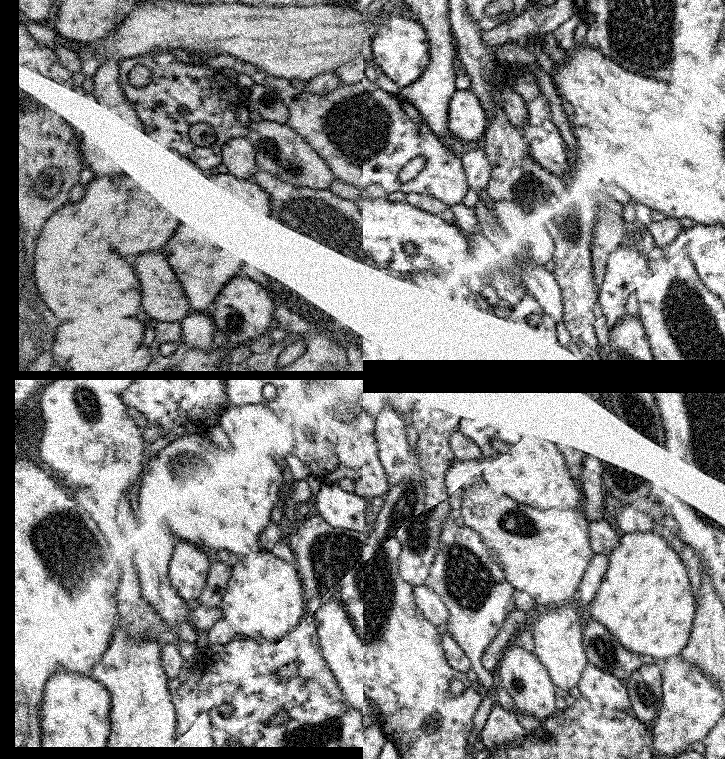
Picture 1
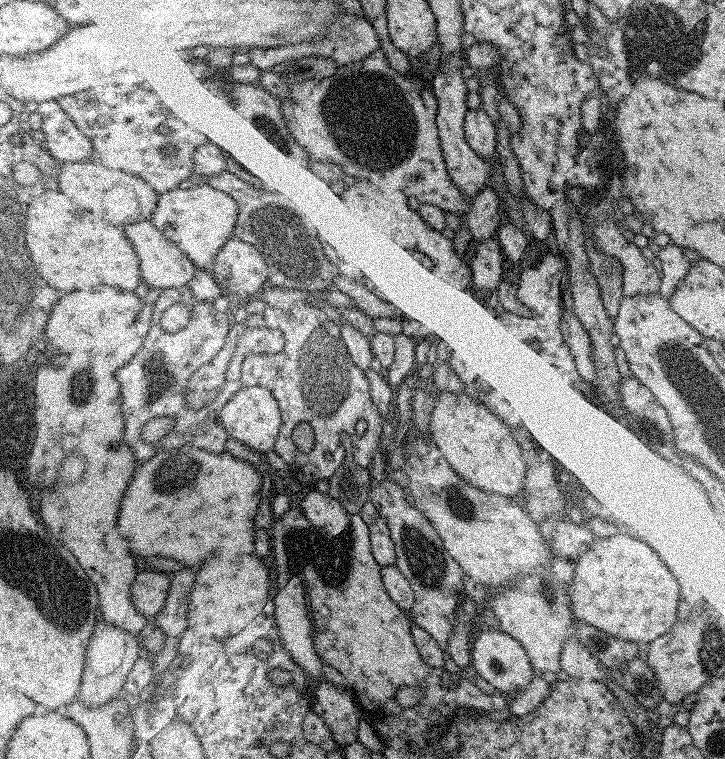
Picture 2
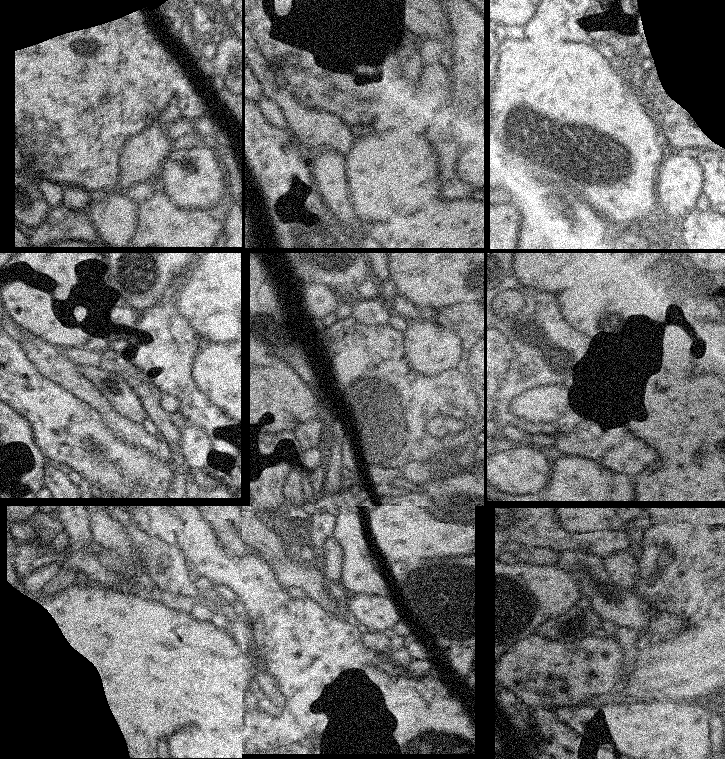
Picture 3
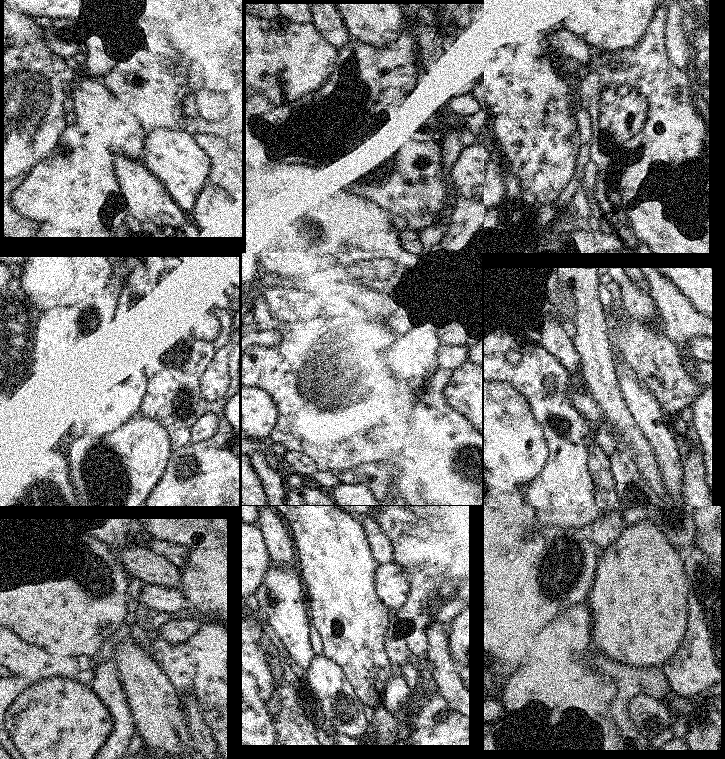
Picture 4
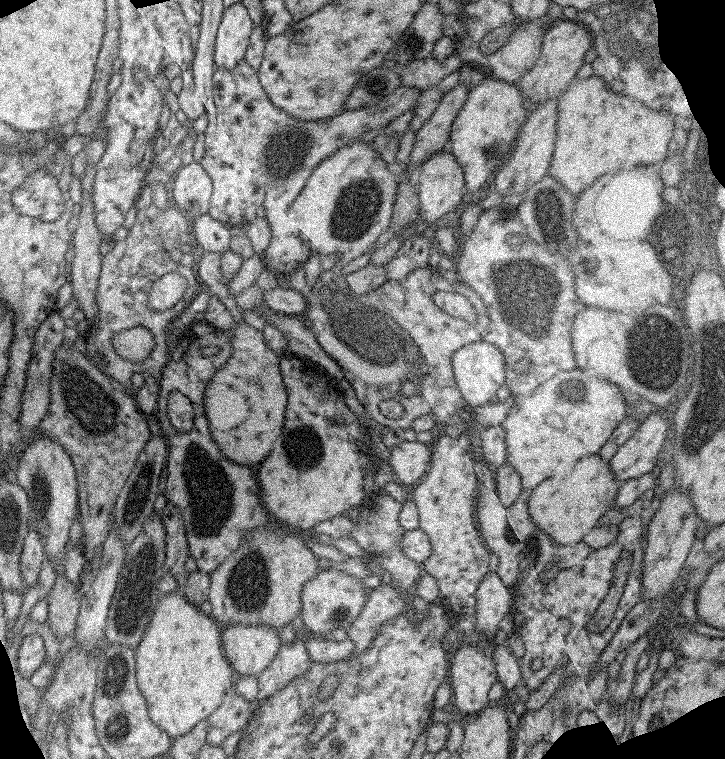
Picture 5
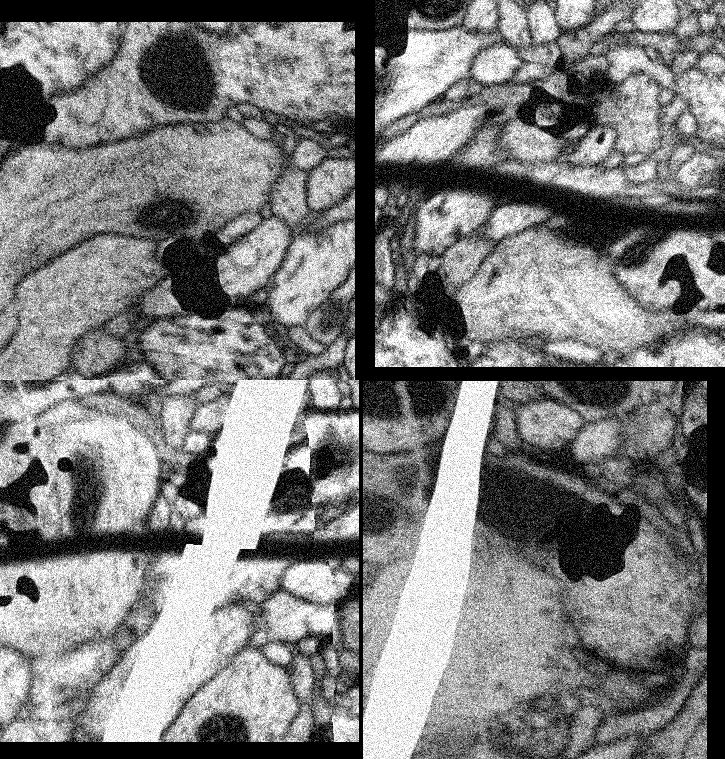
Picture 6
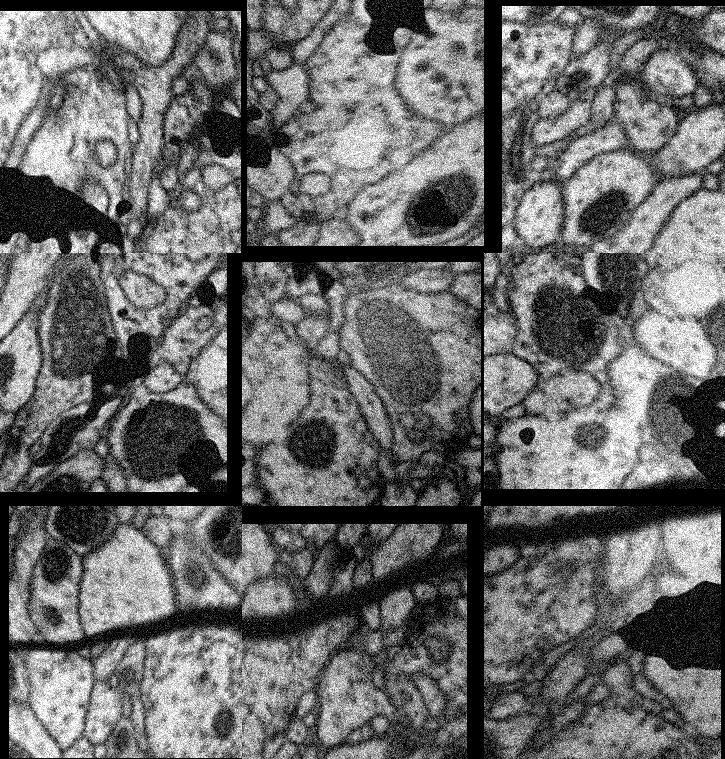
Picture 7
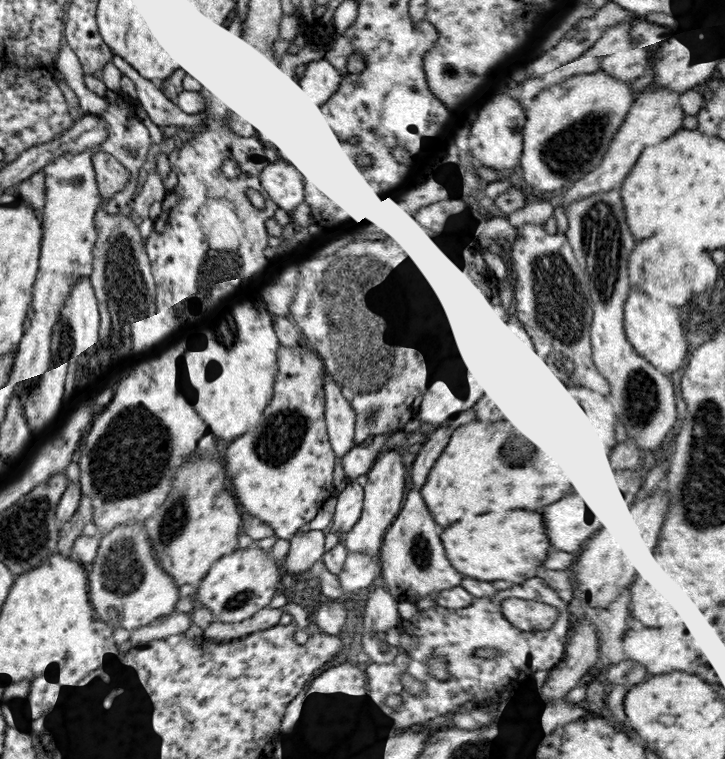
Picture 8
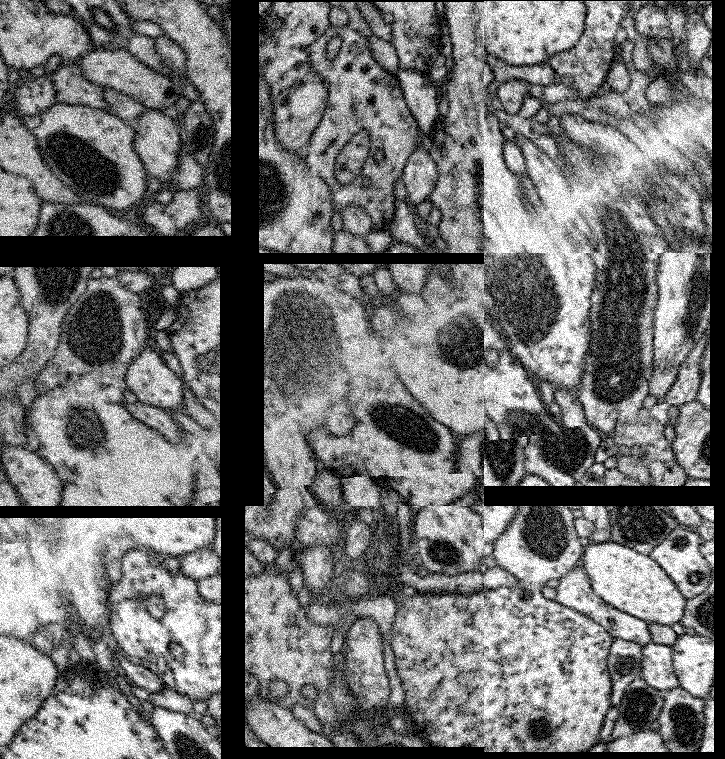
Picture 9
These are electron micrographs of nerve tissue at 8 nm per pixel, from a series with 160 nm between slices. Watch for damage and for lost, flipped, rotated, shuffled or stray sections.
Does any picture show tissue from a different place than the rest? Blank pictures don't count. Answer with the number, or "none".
6

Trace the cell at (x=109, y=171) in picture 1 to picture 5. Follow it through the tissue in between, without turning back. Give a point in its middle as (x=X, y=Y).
(x=528, y=4)

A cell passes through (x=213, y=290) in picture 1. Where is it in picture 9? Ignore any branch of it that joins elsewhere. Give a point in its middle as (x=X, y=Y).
(x=92, y=151)

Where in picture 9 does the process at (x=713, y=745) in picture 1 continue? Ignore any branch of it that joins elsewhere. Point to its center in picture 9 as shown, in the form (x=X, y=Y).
(x=694, y=653)

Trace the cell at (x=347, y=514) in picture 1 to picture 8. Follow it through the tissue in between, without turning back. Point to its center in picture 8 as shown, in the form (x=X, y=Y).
(x=349, y=506)

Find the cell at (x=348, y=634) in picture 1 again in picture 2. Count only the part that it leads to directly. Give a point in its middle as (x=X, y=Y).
(x=295, y=630)

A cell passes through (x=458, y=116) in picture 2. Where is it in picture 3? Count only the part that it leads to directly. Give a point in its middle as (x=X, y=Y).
(x=360, y=576)

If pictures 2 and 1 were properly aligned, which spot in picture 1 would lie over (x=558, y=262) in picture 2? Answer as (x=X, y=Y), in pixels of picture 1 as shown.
(x=538, y=237)

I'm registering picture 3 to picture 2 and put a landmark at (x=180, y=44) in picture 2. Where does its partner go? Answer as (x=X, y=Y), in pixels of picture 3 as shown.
(x=677, y=641)

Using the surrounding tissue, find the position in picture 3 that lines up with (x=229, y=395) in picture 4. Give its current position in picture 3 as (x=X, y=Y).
(x=475, y=360)

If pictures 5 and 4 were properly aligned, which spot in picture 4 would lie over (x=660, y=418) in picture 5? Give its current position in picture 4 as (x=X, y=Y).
(x=105, y=539)

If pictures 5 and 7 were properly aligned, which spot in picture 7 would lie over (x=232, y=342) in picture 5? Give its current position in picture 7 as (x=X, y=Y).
(x=252, y=337)

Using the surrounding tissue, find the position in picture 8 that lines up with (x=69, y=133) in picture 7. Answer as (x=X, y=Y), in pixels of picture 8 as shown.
(x=90, y=135)

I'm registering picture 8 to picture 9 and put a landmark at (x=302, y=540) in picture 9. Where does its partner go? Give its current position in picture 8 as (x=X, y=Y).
(x=398, y=572)

